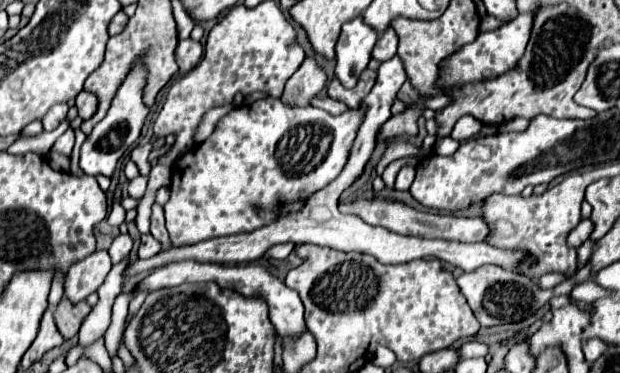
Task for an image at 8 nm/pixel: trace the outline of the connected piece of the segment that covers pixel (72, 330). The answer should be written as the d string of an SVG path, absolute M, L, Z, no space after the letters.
M65 298L59 302L57 310L55 310L55 324L59 334L69 340L73 336L77 336L81 322L85 320L85 316L91 312L91 306L87 302L79 302L79 306L71 306L71 302L67 302Z

